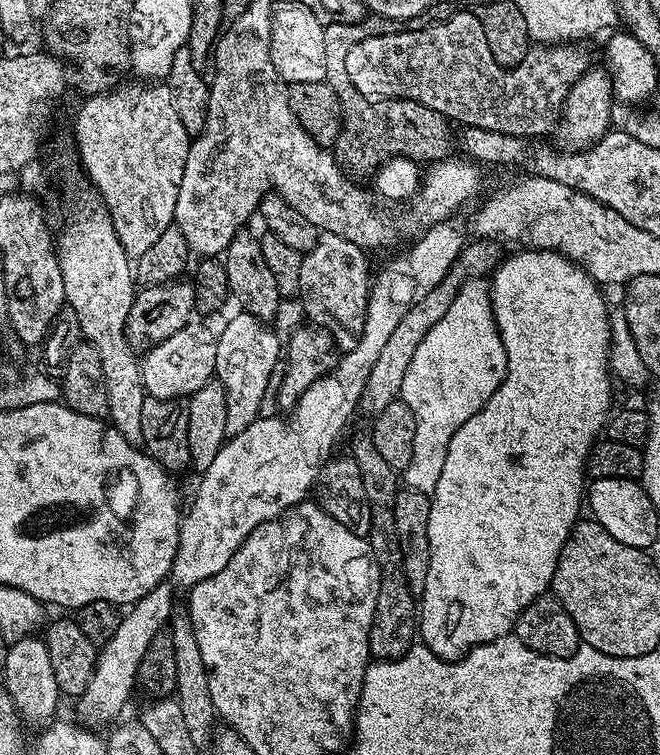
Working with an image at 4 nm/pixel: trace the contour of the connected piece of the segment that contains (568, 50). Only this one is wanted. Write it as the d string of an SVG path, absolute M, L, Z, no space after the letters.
M460 10L453 11L452 15L447 16L445 20L438 20L435 22L425 23L425 28L412 28L401 30L394 34L386 34L382 37L368 37L362 38L362 42L358 42L356 46L352 46L350 54L346 57L346 71L350 76L350 82L354 82L354 86L369 98L383 98L385 100L413 100L415 104L426 106L435 112L441 112L449 121L455 122L457 120L460 126L467 126L470 128L481 128L482 130L490 130L498 134L506 134L507 136L522 136L531 138L531 136L544 136L555 129L561 112L564 111L564 103L570 94L570 90L574 86L574 82L578 82L578 78L584 72L587 72L590 67L590 61L586 53L572 42L561 42L558 44L541 44L535 49L534 60L536 56L536 108L528 101L528 92L524 89L524 80L520 76L515 76L515 71L509 70L505 65L499 64L497 60L490 54L490 46L486 42L486 34L482 34L482 22L478 22L475 11L468 10L468 12L460 12Z

